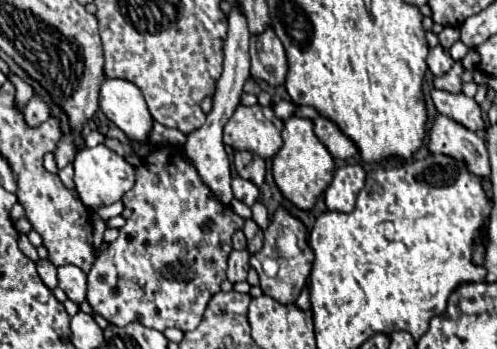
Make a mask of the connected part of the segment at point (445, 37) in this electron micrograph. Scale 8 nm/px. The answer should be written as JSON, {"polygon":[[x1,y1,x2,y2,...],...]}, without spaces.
{"polygon":[[445,27,437,37,439,37,439,43,441,43,445,49,449,49,449,47,459,39,459,29,457,29,457,27]]}

